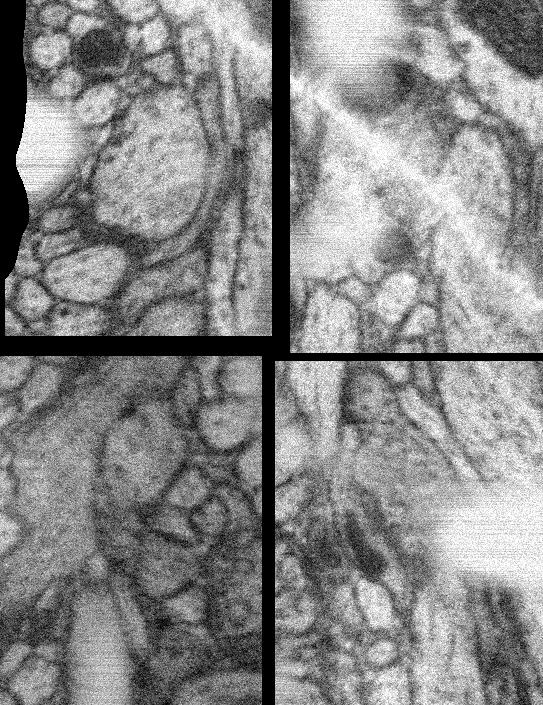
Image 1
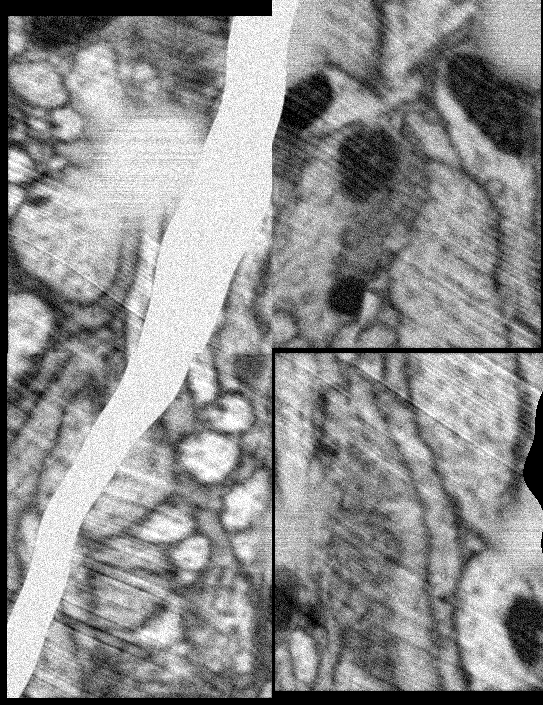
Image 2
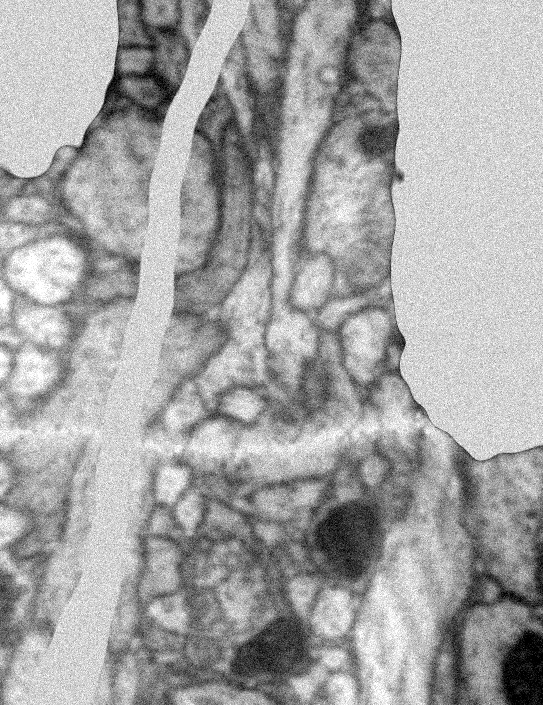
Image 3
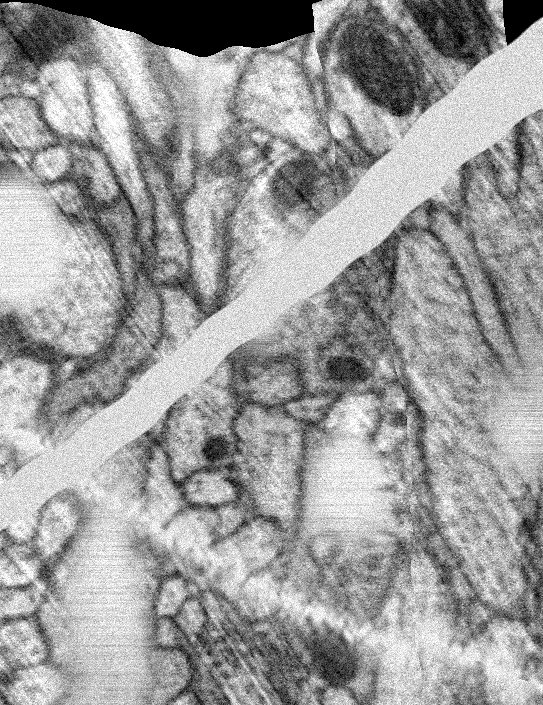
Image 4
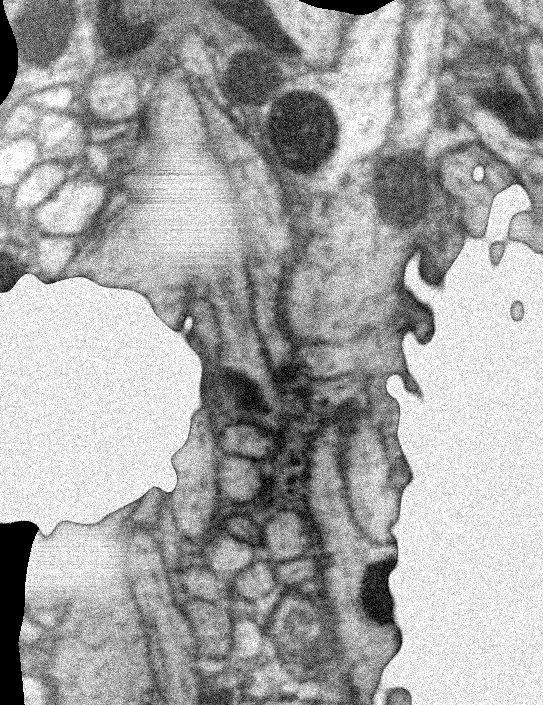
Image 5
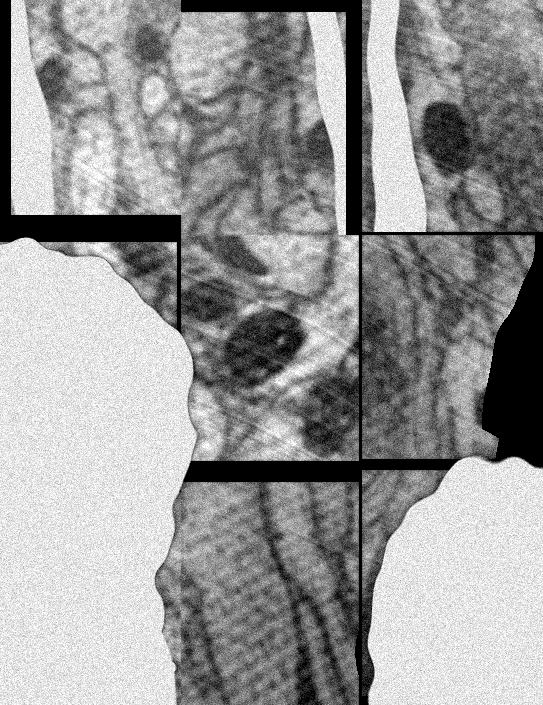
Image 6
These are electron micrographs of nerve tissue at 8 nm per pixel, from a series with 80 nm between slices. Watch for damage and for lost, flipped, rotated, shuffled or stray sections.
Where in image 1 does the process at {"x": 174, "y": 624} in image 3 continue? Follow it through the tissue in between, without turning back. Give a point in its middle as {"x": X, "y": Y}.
{"x": 191, "y": 606}

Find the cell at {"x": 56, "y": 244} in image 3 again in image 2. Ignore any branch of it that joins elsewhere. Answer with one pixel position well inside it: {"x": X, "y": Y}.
{"x": 19, "y": 325}

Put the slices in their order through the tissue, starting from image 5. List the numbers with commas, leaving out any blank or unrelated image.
5, 6, 2, 1, 4, 3

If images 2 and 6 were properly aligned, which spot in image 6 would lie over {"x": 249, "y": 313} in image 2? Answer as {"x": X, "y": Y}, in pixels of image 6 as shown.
{"x": 57, "y": 17}

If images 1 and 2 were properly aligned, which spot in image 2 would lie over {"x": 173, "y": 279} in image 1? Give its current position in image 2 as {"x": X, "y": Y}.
{"x": 97, "y": 340}

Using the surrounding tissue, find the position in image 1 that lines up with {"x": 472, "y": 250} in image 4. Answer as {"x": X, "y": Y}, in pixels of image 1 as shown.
{"x": 538, "y": 162}

